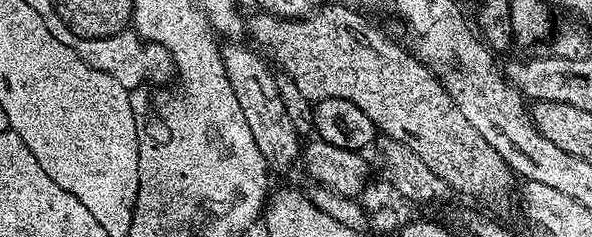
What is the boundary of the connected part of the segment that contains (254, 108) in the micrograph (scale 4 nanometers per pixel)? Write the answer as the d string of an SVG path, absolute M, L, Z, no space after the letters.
M226 44L223 49L223 67L227 71L227 79L231 79L231 91L235 91L239 107L243 107L247 127L251 127L255 147L259 147L266 166L273 168L274 165L277 169L289 169L296 161L298 164L302 156L303 138L297 134L294 125L291 124L291 119L283 107L283 99L279 99L277 77L270 62L260 52L249 49L244 49L241 45Z

